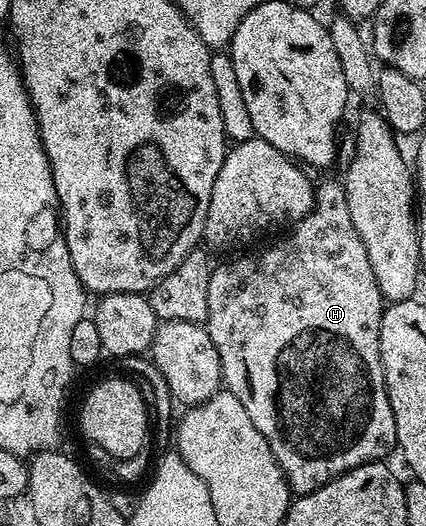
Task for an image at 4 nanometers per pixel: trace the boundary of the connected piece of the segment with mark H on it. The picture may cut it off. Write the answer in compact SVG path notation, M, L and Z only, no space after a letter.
M342 179L323 180L315 184L315 207L305 219L298 221L290 229L284 240L255 252L252 256L239 256L228 264L216 263L211 269L209 278L209 314L205 327L209 338L213 338L213 346L217 346L217 354L221 358L223 384L226 391L232 392L245 406L249 418L253 418L253 426L261 430L265 442L269 442L269 450L283 471L287 485L292 493L312 492L325 486L338 476L343 476L362 464L373 464L384 459L390 448L396 447L395 423L393 410L389 406L389 394L383 377L381 366L381 350L379 335L381 334L381 318L385 301L377 286L377 278L373 278L373 266L369 266L369 254L365 254L365 246L353 226L353 218L349 218L349 202L343 189Z

